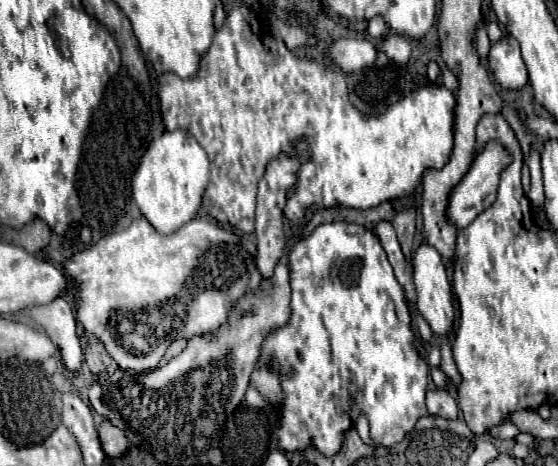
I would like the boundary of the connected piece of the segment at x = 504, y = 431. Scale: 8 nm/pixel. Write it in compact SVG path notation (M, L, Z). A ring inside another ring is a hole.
M503 422L501 426L489 430L489 434L491 434L493 438L501 438L501 440L515 440L515 436L521 434L521 430L519 430L513 422Z

